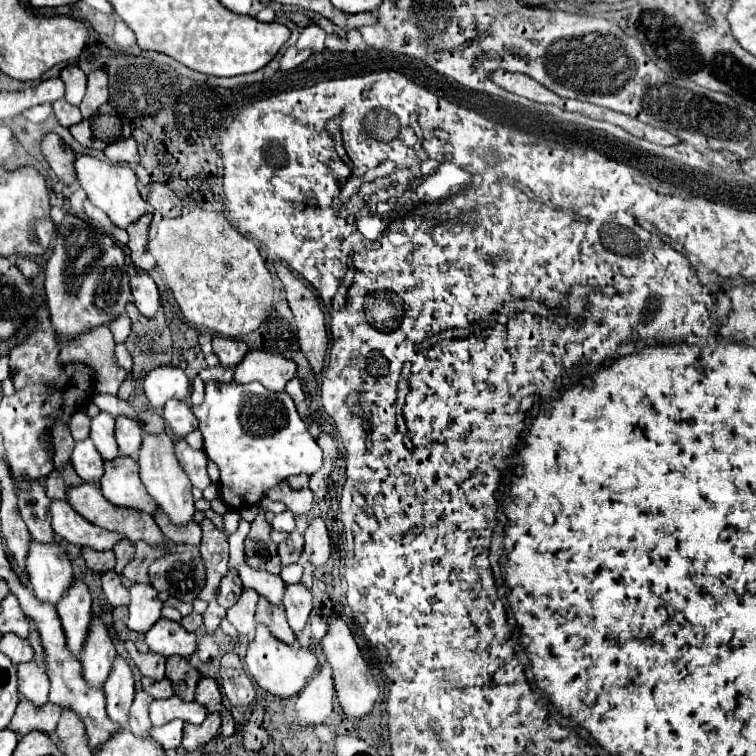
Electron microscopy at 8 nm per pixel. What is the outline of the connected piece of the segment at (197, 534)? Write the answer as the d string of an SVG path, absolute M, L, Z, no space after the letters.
M156 511L154 521L162 529L162 533L173 543L184 543L188 546L196 546L201 543L202 531L196 523L190 523L188 527L174 527L162 511Z

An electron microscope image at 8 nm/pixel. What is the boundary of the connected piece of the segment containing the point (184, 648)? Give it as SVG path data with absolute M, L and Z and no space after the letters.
M158 619L146 633L146 643L152 653L164 657L190 657L196 649L196 635L188 633L184 627L180 627L180 623Z

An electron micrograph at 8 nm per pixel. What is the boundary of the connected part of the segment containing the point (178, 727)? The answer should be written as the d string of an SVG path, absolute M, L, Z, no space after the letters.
M170 721L162 727L152 727L150 735L166 749L166 751L174 751L180 747L180 739L182 739L182 721Z

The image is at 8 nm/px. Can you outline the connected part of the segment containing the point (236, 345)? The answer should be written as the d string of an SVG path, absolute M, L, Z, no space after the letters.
M214 337L212 347L214 347L214 353L218 355L222 367L236 367L244 359L244 355L248 353L246 343L236 341L236 339L218 339L218 337Z

